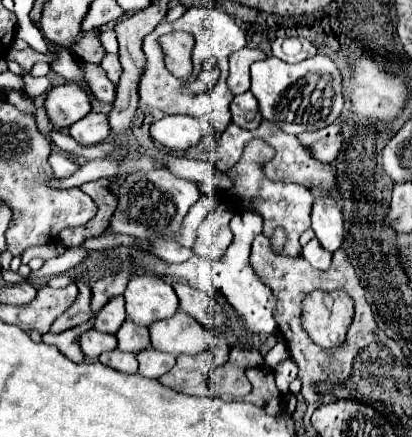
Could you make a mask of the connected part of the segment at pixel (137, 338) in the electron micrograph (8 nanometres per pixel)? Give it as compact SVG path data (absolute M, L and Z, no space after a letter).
M125 319L125 323L115 333L115 337L119 339L117 347L121 351L137 353L137 351L149 347L149 331L147 331L147 327L137 327L131 319Z

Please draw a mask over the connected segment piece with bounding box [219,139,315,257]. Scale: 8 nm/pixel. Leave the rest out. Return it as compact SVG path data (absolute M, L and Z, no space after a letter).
M255 139L249 141L243 151L241 161L227 171L227 177L233 181L233 187L229 191L221 191L221 201L227 205L235 205L235 207L257 207L257 213L261 213L263 217L263 235L271 241L273 239L273 231L277 227L281 227L287 235L287 241L281 249L281 257L297 257L301 251L299 245L299 237L303 231L307 231L311 227L309 215L311 215L311 205L313 205L313 195L307 187L295 185L295 183L281 183L281 181L269 181L263 171L261 171L261 163L273 157L273 149Z

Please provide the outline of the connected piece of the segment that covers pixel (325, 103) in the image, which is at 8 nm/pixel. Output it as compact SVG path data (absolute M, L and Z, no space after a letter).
M323 53L305 59L297 65L283 63L277 57L267 57L251 67L251 93L259 103L263 119L273 121L289 135L317 131L331 125L343 111L343 75L337 63Z

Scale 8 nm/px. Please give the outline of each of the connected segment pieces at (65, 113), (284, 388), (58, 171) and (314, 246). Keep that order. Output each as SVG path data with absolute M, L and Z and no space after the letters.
M65 83L47 93L45 109L57 129L67 129L91 111L91 103L85 89L77 87L77 83Z
M285 359L285 363L279 363L275 369L275 381L277 387L281 389L281 393L285 395L289 391L289 383L297 377L297 365L293 363L293 359Z
M51 153L49 155L49 165L51 165L55 177L69 177L79 167L71 159L67 159L65 155L59 155L59 153Z
M311 239L311 241L303 247L303 253L301 253L301 255L311 263L311 267L321 269L321 271L327 271L329 265L331 265L331 255L333 255L333 253L327 251L327 249L323 249L317 239Z

